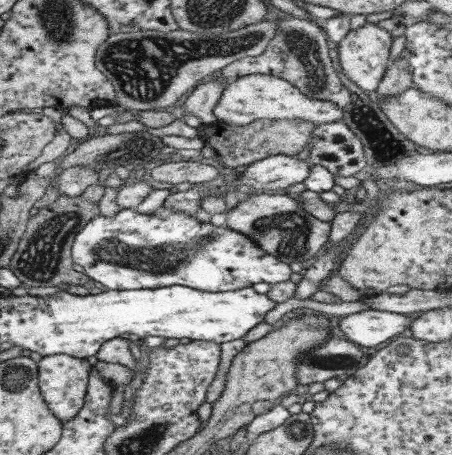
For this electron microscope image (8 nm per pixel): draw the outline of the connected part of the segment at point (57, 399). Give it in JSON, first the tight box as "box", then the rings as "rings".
{"box":[39,353,94,423],"rings":[[[65,353],[54,354],[53,356],[43,356],[39,361],[39,385],[41,386],[41,395],[45,398],[46,403],[53,409],[53,413],[63,423],[74,417],[85,404],[85,397],[88,391],[88,382],[90,372],[94,366],[90,361],[84,358],[77,358]]]}

